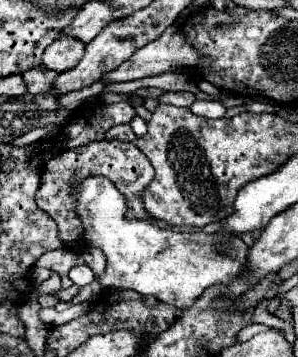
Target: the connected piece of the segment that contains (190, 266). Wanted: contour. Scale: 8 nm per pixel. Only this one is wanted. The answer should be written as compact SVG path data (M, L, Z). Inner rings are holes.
M87 176L75 182L75 212L83 224L83 240L97 246L107 256L107 270L99 278L101 286L133 288L139 294L155 296L179 310L191 306L207 286L227 282L231 274L239 274L247 244L241 238L211 238L205 232L175 232L159 228L153 220L127 218L127 200L119 188L103 176Z

